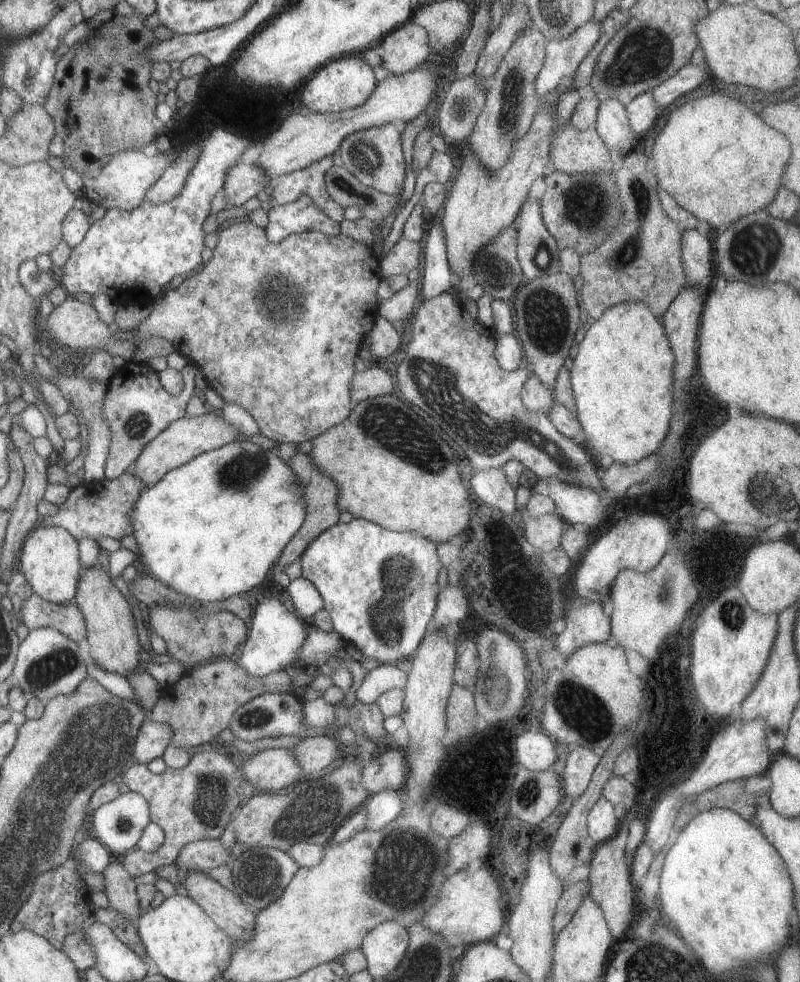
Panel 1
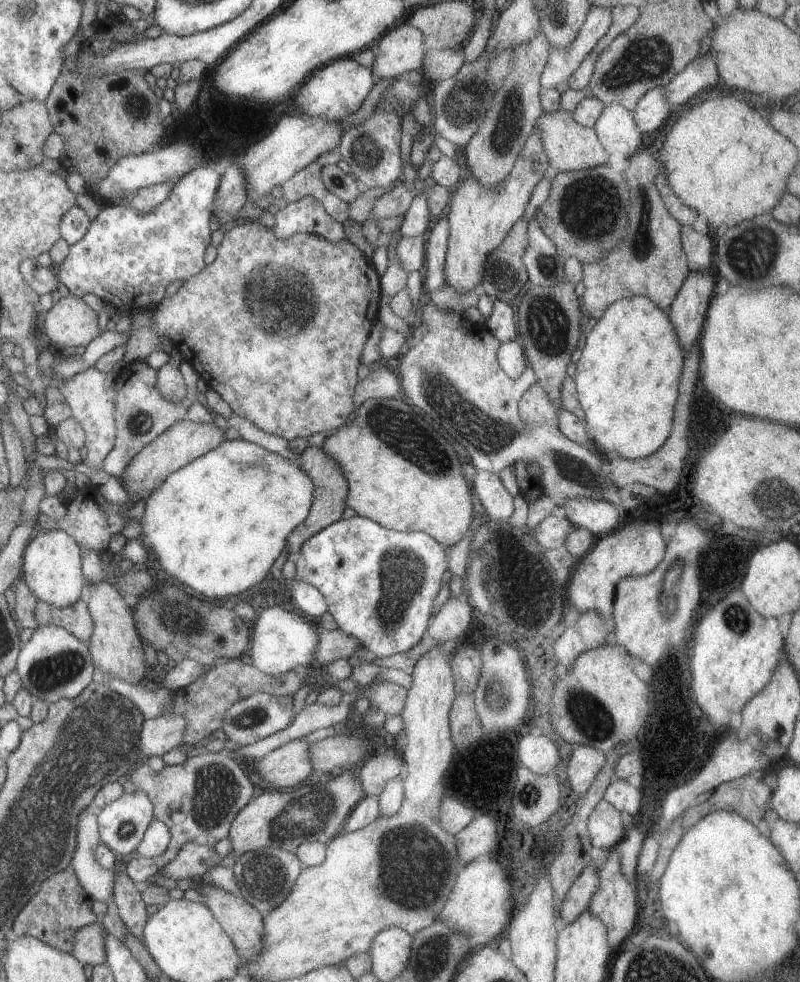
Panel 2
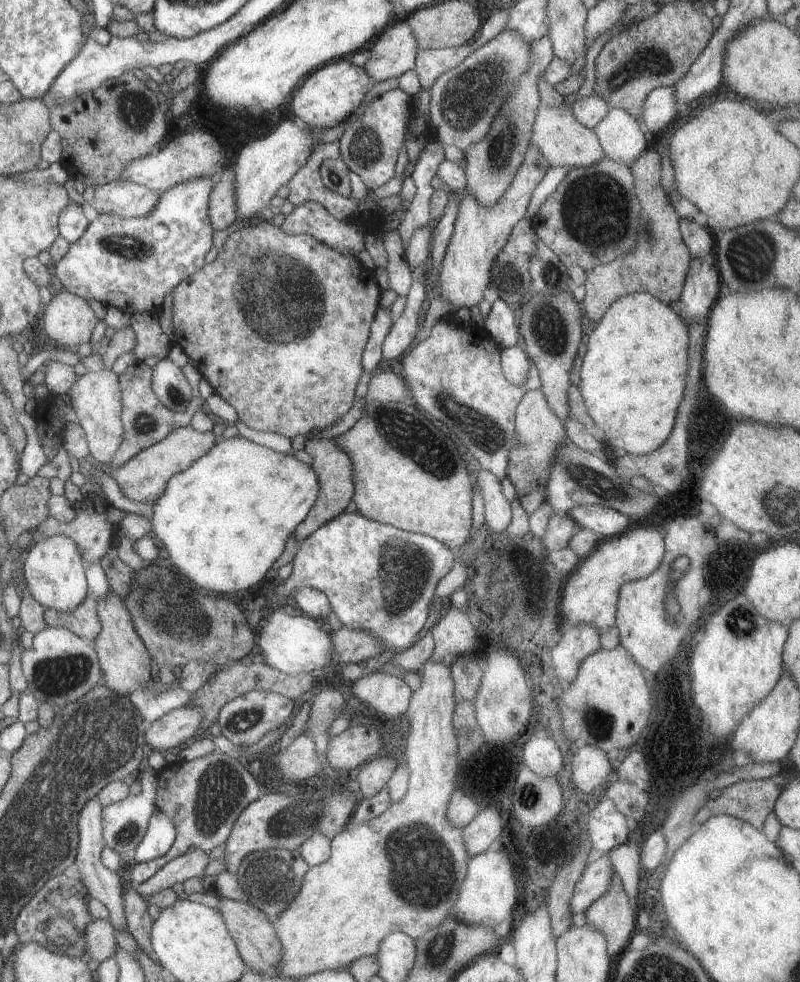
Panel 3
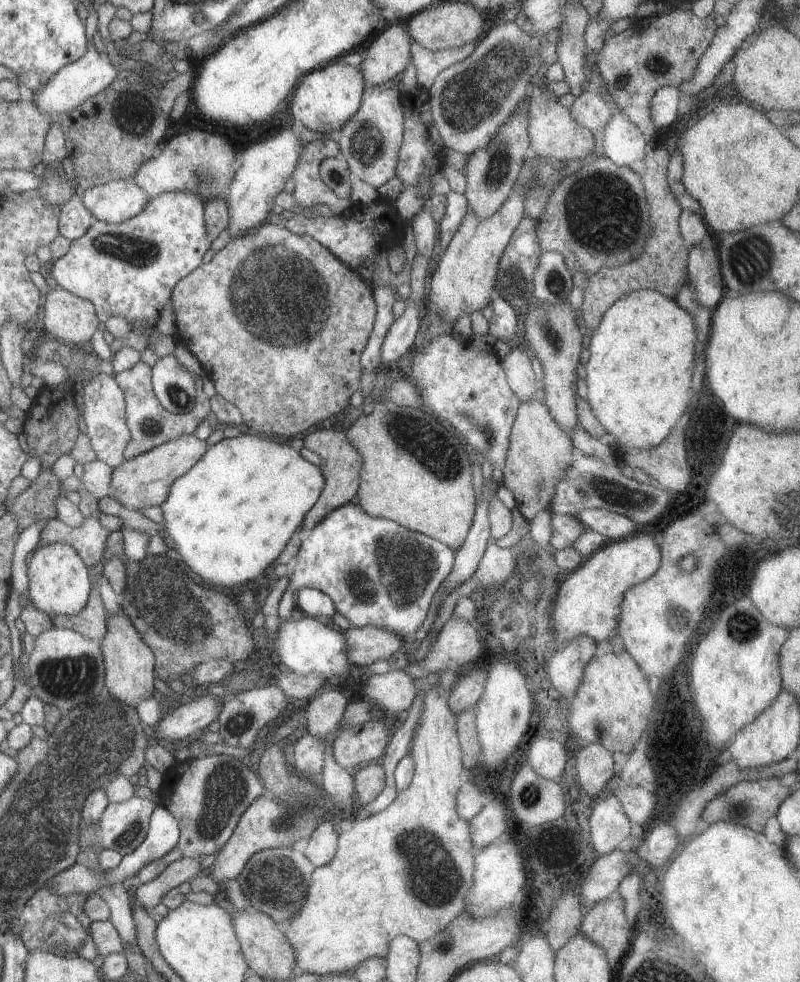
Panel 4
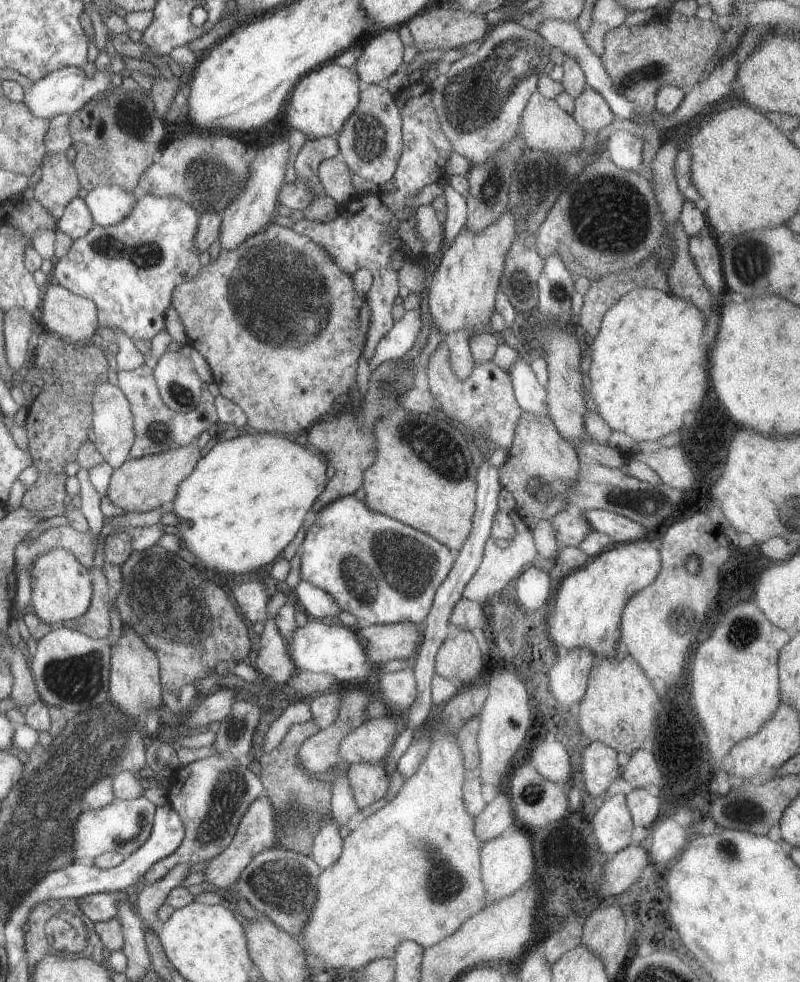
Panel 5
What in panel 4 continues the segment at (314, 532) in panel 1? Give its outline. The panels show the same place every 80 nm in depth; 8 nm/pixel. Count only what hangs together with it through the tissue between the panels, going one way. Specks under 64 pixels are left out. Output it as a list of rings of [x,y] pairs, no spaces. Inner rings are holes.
[[[327,424],[318,426],[302,436],[305,447],[316,452],[324,459],[324,465],[321,469],[325,478],[325,485],[318,500],[306,513],[303,520],[306,528],[314,528],[329,512],[343,504],[350,503],[350,500],[356,496],[359,489],[359,472],[363,465],[363,458],[358,449],[350,442],[347,430],[340,428]]]

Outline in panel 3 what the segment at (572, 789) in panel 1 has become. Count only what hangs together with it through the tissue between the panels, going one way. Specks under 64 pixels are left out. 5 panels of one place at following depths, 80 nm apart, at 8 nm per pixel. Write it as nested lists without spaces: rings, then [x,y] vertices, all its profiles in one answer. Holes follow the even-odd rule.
[[[592,745],[576,746],[572,760],[572,780],[580,792],[590,797],[605,787],[612,772],[606,752]]]

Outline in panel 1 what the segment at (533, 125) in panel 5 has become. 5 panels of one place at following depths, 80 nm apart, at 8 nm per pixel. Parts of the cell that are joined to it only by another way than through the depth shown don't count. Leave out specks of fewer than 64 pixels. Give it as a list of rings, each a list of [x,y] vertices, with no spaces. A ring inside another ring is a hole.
[[[568,122],[553,130],[553,138],[554,146],[551,148],[550,155],[556,171],[566,174],[612,172],[610,150],[594,127],[581,131]]]

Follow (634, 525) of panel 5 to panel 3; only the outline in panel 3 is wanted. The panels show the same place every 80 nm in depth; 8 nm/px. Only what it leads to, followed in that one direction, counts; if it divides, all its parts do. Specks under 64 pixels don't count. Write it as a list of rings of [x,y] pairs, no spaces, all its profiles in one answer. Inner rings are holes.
[[[584,505],[574,507],[568,514],[579,528],[590,529],[601,538],[620,536],[630,527],[630,519],[606,507]]]

